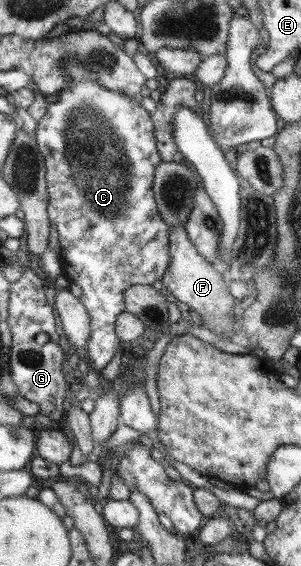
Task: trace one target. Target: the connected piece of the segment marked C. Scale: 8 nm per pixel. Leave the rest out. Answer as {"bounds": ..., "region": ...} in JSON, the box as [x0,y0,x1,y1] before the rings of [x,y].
{"bounds":[34,59,169,373],"region":[[[68,59],[62,61],[63,79],[65,86],[57,93],[58,99],[54,103],[48,104],[46,115],[36,122],[34,129],[35,142],[44,160],[45,165],[45,184],[47,187],[47,218],[49,225],[57,229],[58,243],[60,246],[60,261],[63,275],[68,281],[80,288],[81,294],[79,301],[86,309],[90,319],[90,339],[84,351],[85,360],[91,363],[90,368],[96,373],[110,362],[114,353],[119,347],[119,340],[115,335],[115,321],[120,313],[124,312],[124,290],[131,285],[152,285],[154,281],[161,280],[163,273],[168,267],[168,236],[169,225],[159,216],[155,199],[153,198],[152,184],[154,179],[154,168],[161,162],[158,150],[156,149],[156,138],[153,130],[153,123],[150,115],[142,108],[139,97],[128,97],[126,94],[113,92],[104,89],[88,70],[82,66],[71,62]]]}

